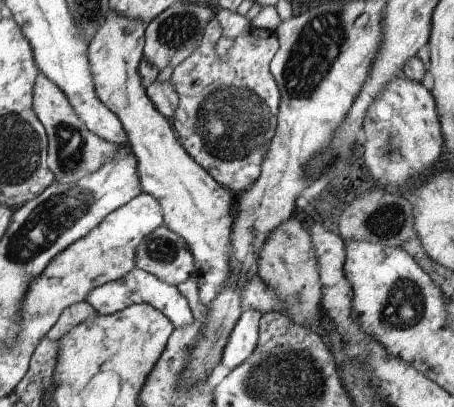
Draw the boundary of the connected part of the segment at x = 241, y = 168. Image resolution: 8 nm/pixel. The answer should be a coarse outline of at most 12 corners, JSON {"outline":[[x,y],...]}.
{"outline":[[213,17],[170,79],[170,121],[219,185],[252,186],[274,138],[274,31],[226,56]]}

